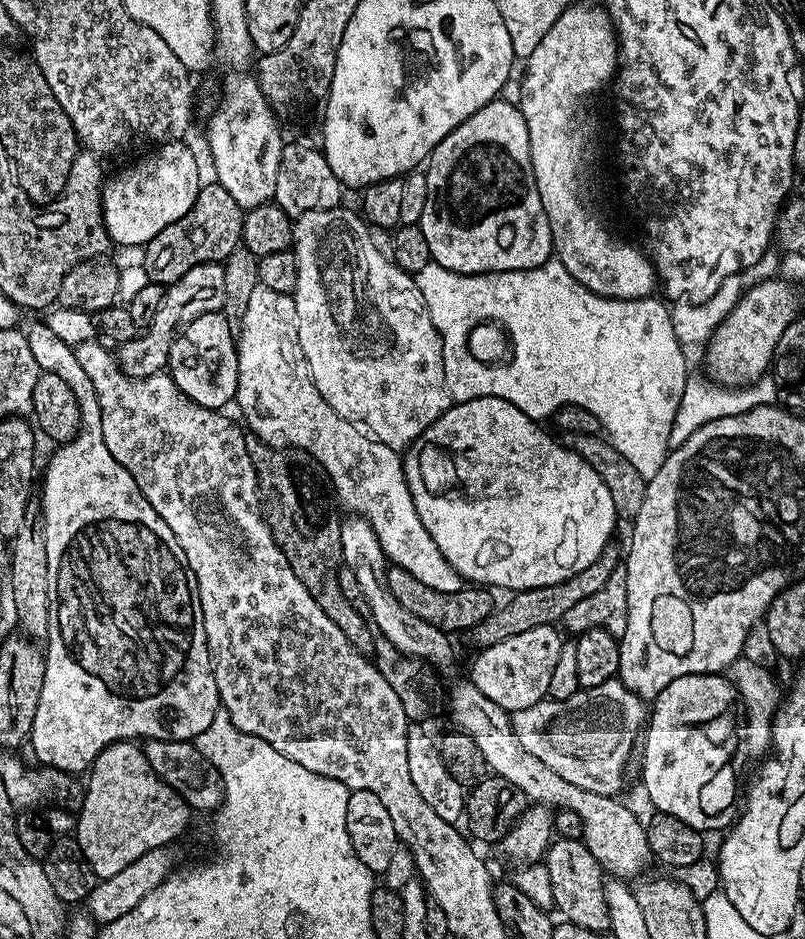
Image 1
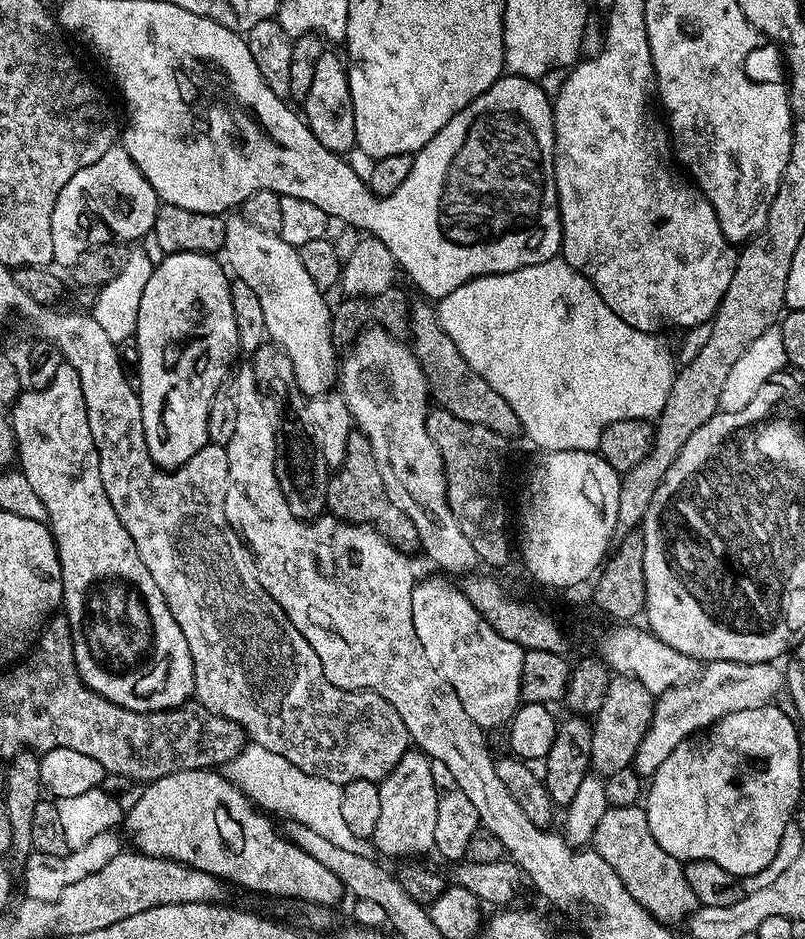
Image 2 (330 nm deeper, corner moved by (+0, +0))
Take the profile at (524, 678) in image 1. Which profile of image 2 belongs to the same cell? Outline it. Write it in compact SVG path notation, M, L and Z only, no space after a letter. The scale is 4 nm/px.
M421 579L412 589L412 613L414 614L414 634L418 634L418 642L422 642L422 650L426 650L426 658L430 658L430 662L439 670L442 678L450 682L466 714L470 714L472 721L485 730L507 725L522 703L520 683L522 682L524 649L502 638L502 634L493 630L482 618L482 614L474 610L468 597L455 583L447 584L444 580Z

